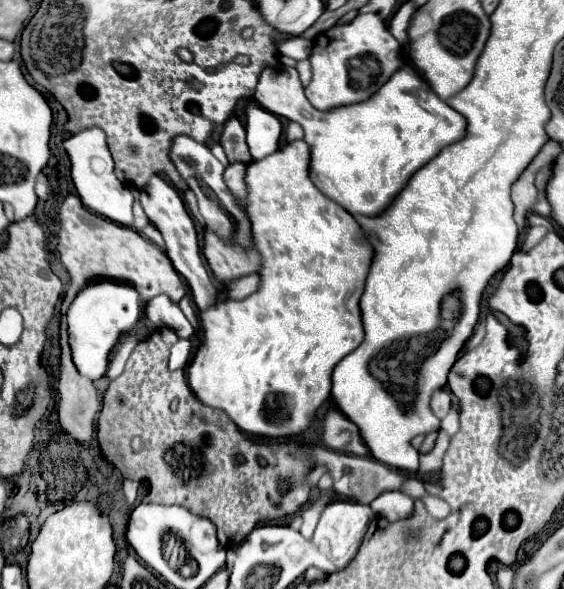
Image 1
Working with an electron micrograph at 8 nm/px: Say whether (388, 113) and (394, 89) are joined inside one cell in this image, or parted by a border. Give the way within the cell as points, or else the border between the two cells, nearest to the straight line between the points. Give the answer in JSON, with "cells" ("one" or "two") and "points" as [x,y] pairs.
{"cells":"one","points":[[394,115],[404,116]]}

